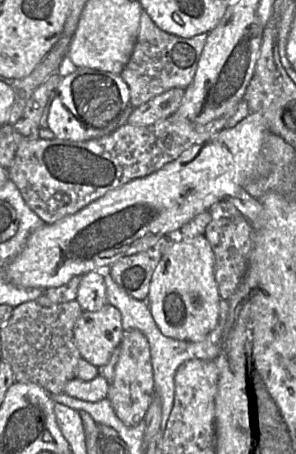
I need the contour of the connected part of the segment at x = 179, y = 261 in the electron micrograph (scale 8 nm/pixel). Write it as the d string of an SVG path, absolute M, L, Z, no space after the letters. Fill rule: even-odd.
M175 234L151 280L147 304L161 333L169 338L198 342L218 323L220 296L214 277L214 253L204 235L180 238Z

